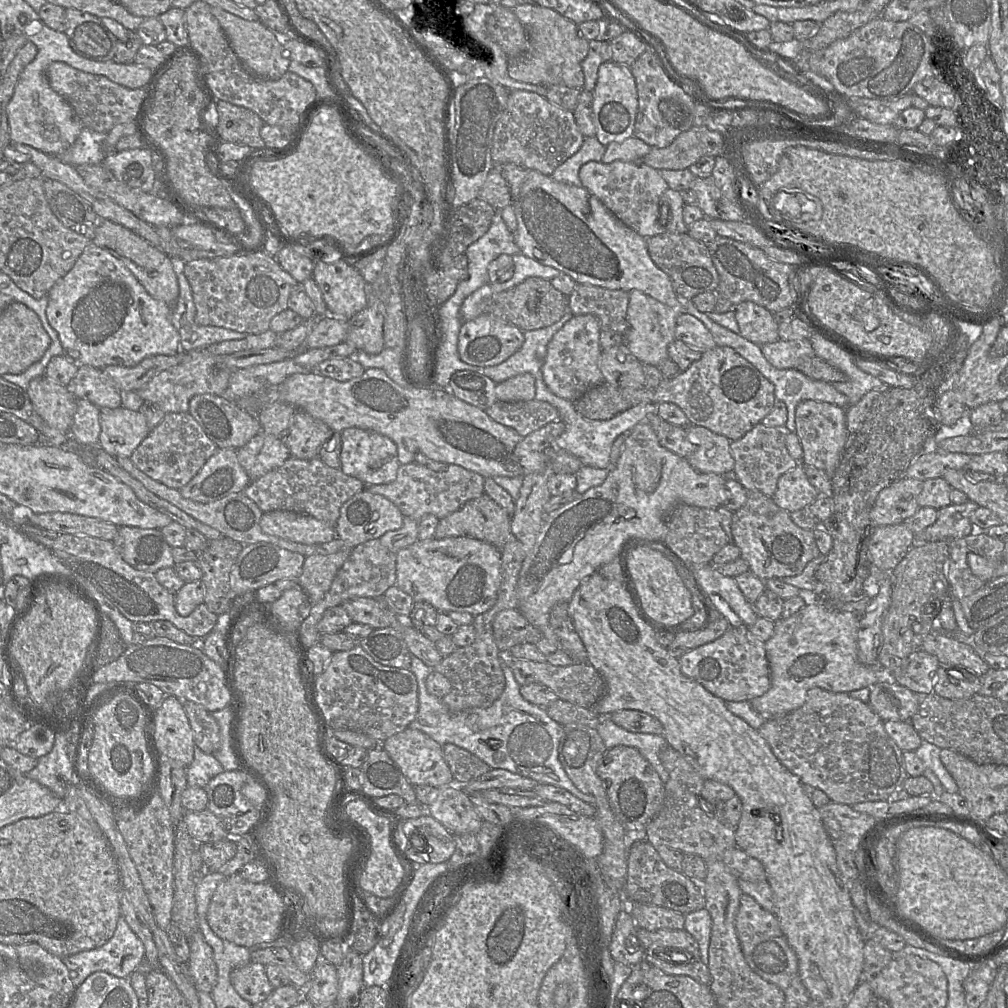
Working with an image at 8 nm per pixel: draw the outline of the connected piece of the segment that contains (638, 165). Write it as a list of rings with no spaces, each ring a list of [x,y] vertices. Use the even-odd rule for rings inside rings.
[[[615,160],[610,163],[589,161],[581,166],[579,178],[584,188],[639,235],[649,238],[667,231],[665,226],[667,219],[662,221],[664,210],[661,211],[660,199],[668,184],[659,170],[641,161]]]

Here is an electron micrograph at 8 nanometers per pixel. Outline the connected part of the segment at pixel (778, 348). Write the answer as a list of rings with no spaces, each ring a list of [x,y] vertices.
[[[807,338],[797,340],[781,340],[766,343],[761,351],[767,361],[778,369],[796,368],[800,359],[810,359],[815,356],[814,349]]]

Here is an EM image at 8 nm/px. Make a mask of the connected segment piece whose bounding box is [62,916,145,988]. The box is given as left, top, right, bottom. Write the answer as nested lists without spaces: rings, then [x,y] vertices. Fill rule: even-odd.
[[[120,916],[116,930],[106,944],[99,948],[82,951],[62,959],[69,970],[73,985],[77,988],[89,975],[97,971],[104,971],[119,978],[129,978],[135,970],[142,967],[144,957],[145,947],[143,942],[131,930],[125,918]]]

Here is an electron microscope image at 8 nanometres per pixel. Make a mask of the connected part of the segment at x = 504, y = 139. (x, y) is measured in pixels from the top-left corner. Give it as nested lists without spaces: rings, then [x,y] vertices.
[[[514,90],[510,92],[506,108],[494,129],[492,160],[494,164],[514,163],[550,176],[560,164],[579,150],[584,138],[575,122],[572,111],[552,104],[545,97],[534,92]]]

